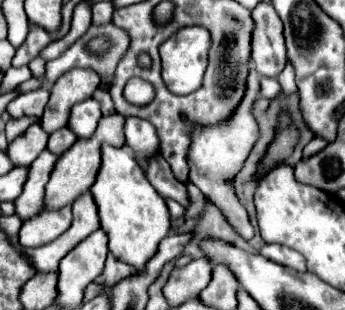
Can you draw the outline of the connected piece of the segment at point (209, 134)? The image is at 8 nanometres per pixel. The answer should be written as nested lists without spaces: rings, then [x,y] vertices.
[[[250,68],[248,78],[246,78],[246,92],[240,104],[234,108],[234,112],[220,124],[214,126],[200,126],[192,124],[190,128],[190,148],[188,148],[188,166],[190,166],[190,182],[194,182],[206,198],[210,198],[228,218],[228,222],[236,228],[236,232],[244,238],[250,240],[254,236],[254,226],[248,220],[246,210],[238,202],[234,190],[228,186],[228,180],[234,178],[234,174],[242,168],[248,152],[252,150],[256,138],[258,138],[258,124],[252,116],[252,104],[258,96],[260,88],[260,74]]]

